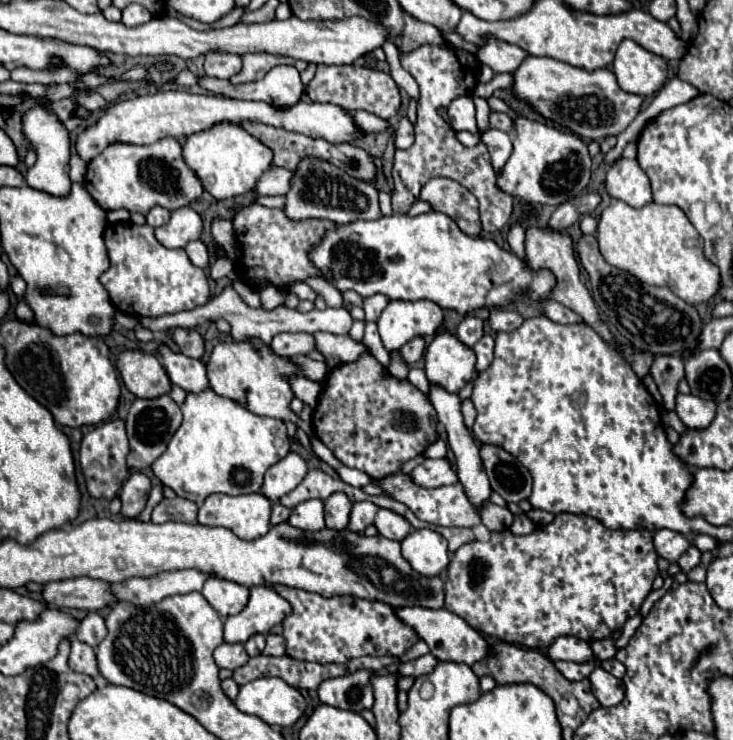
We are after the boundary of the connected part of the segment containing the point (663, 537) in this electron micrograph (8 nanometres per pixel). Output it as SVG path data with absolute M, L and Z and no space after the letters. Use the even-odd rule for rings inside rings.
M672 530L654 532L654 548L656 548L658 556L666 558L668 562L676 562L680 558L680 554L684 554L688 550L688 546L690 546L690 540L678 532L672 532Z

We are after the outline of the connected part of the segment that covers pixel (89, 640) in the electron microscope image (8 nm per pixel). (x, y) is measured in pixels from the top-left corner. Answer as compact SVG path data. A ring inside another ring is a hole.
M96 612L86 614L86 618L78 622L78 628L76 628L74 634L76 634L76 638L78 638L80 642L86 642L86 644L90 644L92 648L96 648L96 646L102 642L102 638L106 636L104 618L102 618L100 614L96 614Z

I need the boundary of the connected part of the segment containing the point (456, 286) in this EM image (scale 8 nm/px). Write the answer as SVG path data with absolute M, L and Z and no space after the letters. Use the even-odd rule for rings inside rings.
M436 210L420 216L392 214L380 216L378 220L356 220L352 224L340 224L324 232L322 240L308 250L308 258L326 278L334 278L334 282L328 284L334 286L338 292L354 290L362 298L384 294L390 300L430 300L440 308L450 308L460 314L468 314L484 306L504 306L516 296L528 296L536 302L540 298L546 298L554 288L552 272L532 272L512 252L502 250L492 240L466 236L446 214Z

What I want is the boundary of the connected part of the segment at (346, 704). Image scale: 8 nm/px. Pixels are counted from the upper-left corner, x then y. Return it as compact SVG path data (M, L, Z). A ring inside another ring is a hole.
M358 670L348 676L324 680L318 686L320 702L340 708L340 710L352 710L358 714L362 710L372 710L372 704L374 704L372 684L370 684L372 674L376 672Z

